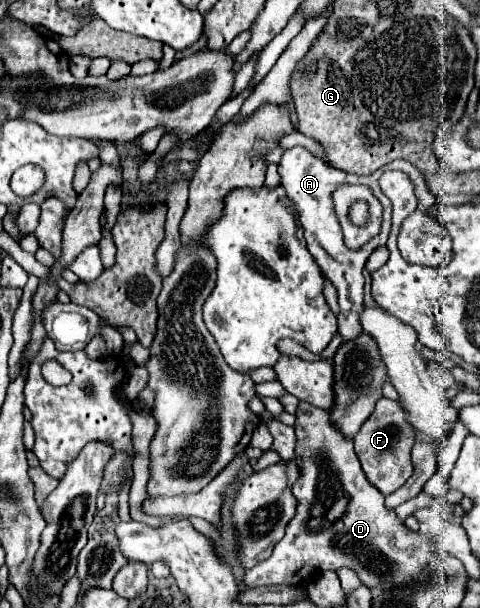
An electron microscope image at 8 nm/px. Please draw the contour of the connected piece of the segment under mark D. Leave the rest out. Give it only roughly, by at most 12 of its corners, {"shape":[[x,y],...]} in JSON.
{"shape":[[327,411],[295,417],[297,511],[247,587],[313,569],[369,589],[435,559],[369,485]]}

